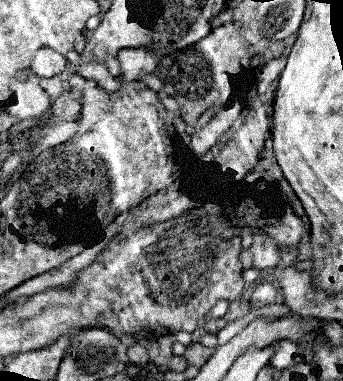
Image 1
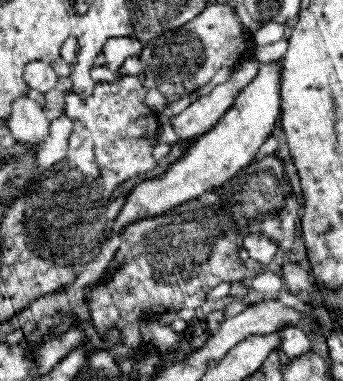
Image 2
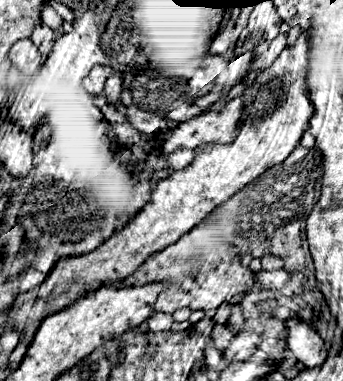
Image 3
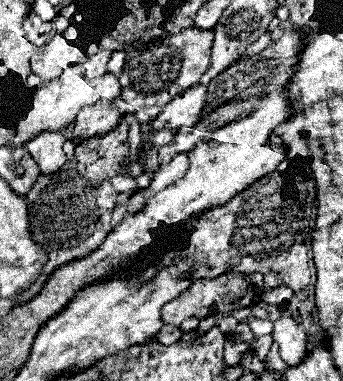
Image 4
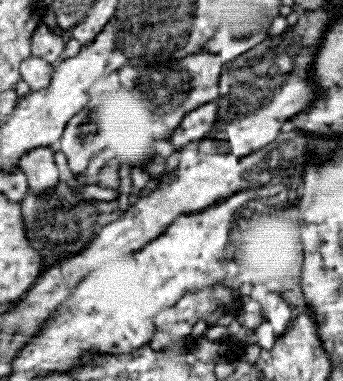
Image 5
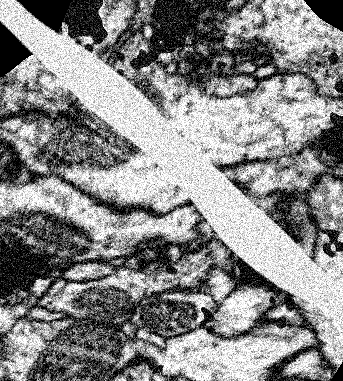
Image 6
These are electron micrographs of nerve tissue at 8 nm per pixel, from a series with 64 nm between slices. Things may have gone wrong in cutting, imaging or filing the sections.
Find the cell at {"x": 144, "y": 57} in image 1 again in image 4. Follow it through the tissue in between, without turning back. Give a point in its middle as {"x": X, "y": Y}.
{"x": 97, "y": 66}

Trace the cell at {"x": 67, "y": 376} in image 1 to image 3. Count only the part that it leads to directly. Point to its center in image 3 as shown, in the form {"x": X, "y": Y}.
{"x": 88, "y": 379}

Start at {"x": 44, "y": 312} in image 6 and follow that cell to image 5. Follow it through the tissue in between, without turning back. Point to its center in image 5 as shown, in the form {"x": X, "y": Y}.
{"x": 216, "y": 45}

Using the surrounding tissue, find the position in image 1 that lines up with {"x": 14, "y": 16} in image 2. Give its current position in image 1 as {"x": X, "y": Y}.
{"x": 21, "y": 2}

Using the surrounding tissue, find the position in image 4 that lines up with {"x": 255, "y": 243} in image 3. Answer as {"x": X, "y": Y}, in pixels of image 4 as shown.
{"x": 257, "y": 258}

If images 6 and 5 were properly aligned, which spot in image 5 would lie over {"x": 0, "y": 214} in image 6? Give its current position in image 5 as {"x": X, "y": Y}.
{"x": 290, "y": 91}

